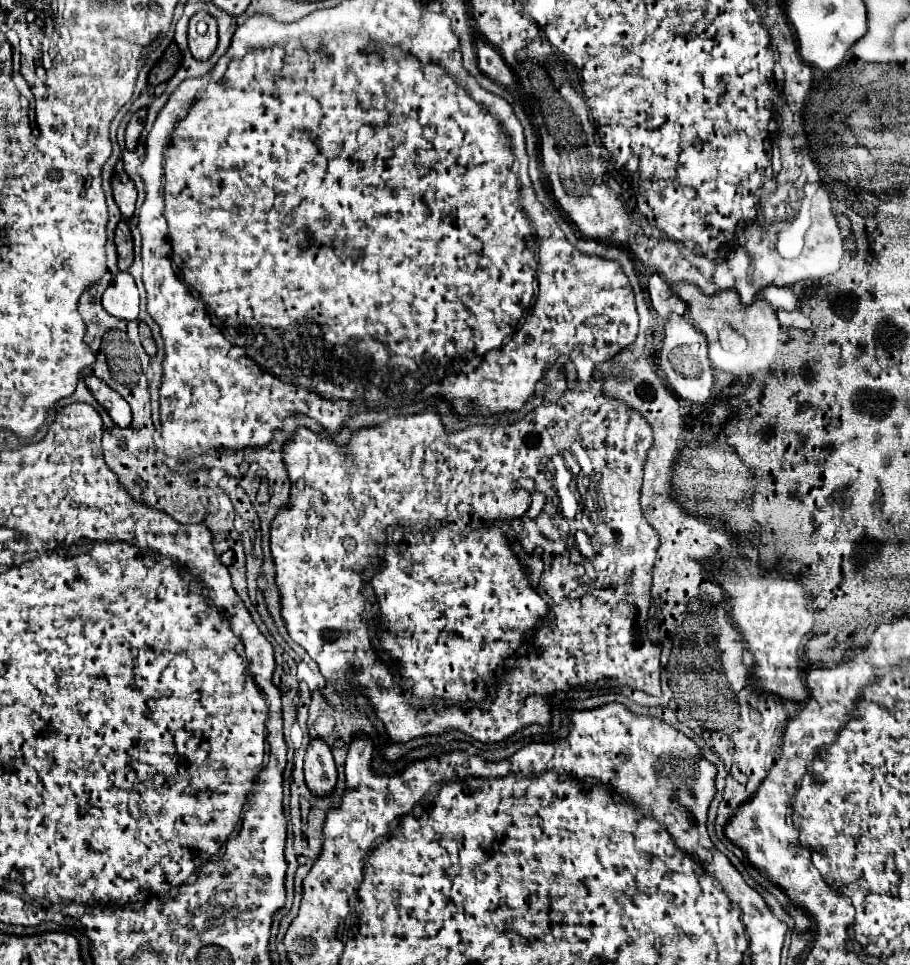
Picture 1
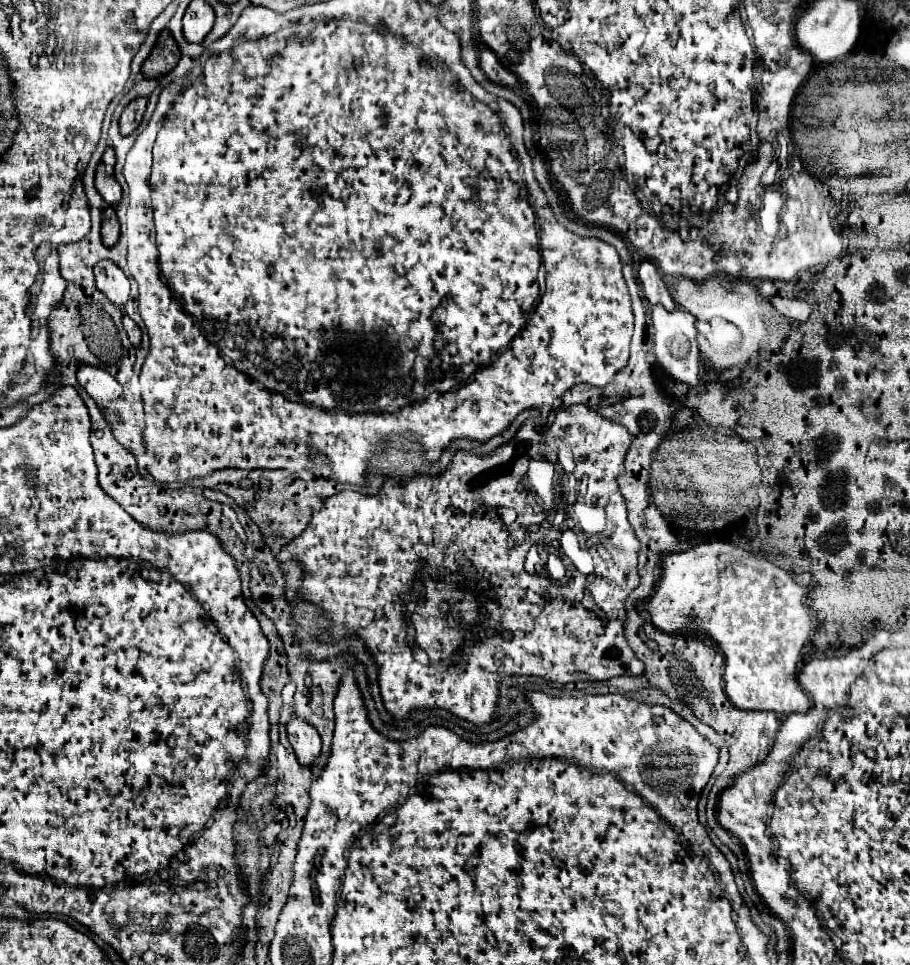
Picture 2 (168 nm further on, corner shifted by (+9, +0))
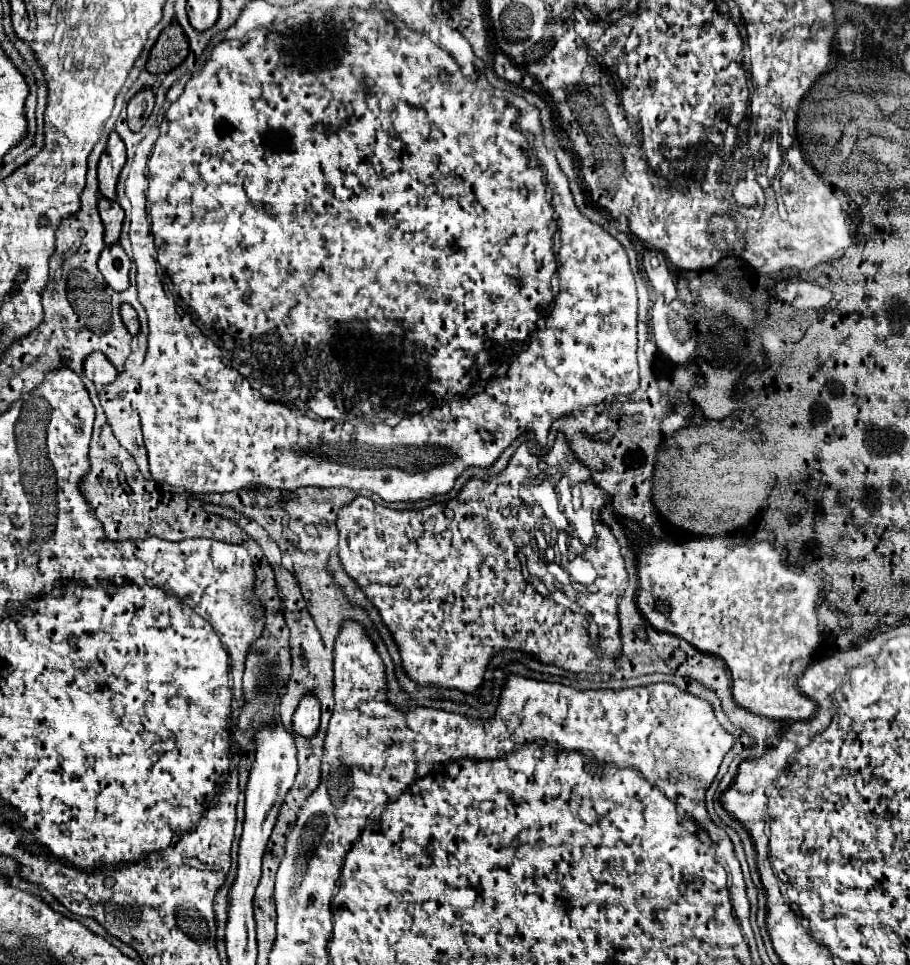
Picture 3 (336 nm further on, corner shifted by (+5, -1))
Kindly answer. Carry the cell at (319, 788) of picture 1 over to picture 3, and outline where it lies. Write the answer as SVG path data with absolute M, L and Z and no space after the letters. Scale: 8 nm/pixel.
M305 697L293 715L293 731L301 737L313 737L319 729L319 715L319 701L315 697Z

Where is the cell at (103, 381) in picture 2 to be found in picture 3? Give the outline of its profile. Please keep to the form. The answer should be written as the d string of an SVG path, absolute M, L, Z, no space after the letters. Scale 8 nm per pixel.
M91 353L85 359L85 375L87 379L91 379L95 385L109 385L115 381L115 377L119 375L119 371L107 361L107 357L103 353Z

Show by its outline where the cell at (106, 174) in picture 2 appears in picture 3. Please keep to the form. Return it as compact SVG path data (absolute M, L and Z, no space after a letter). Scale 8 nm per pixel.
M111 133L107 141L107 149L99 159L99 191L107 199L117 199L117 177L125 165L125 143L117 133Z

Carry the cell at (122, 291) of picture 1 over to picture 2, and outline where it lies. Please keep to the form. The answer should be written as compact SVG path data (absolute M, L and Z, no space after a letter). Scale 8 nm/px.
M101 260L95 264L93 272L97 288L103 290L117 308L123 308L129 300L129 278L123 274L123 270L113 260Z

